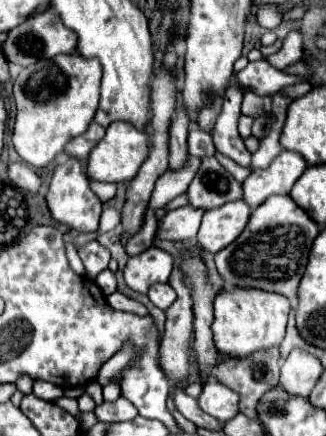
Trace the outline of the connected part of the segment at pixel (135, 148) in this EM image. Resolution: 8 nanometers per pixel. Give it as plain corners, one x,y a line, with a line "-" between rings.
118,121
106,129
106,135
90,151
86,163
86,175
88,179
108,181
108,183
132,181
136,177
136,171
140,169
140,163
144,163
146,157
148,157
148,135
134,129
130,123

